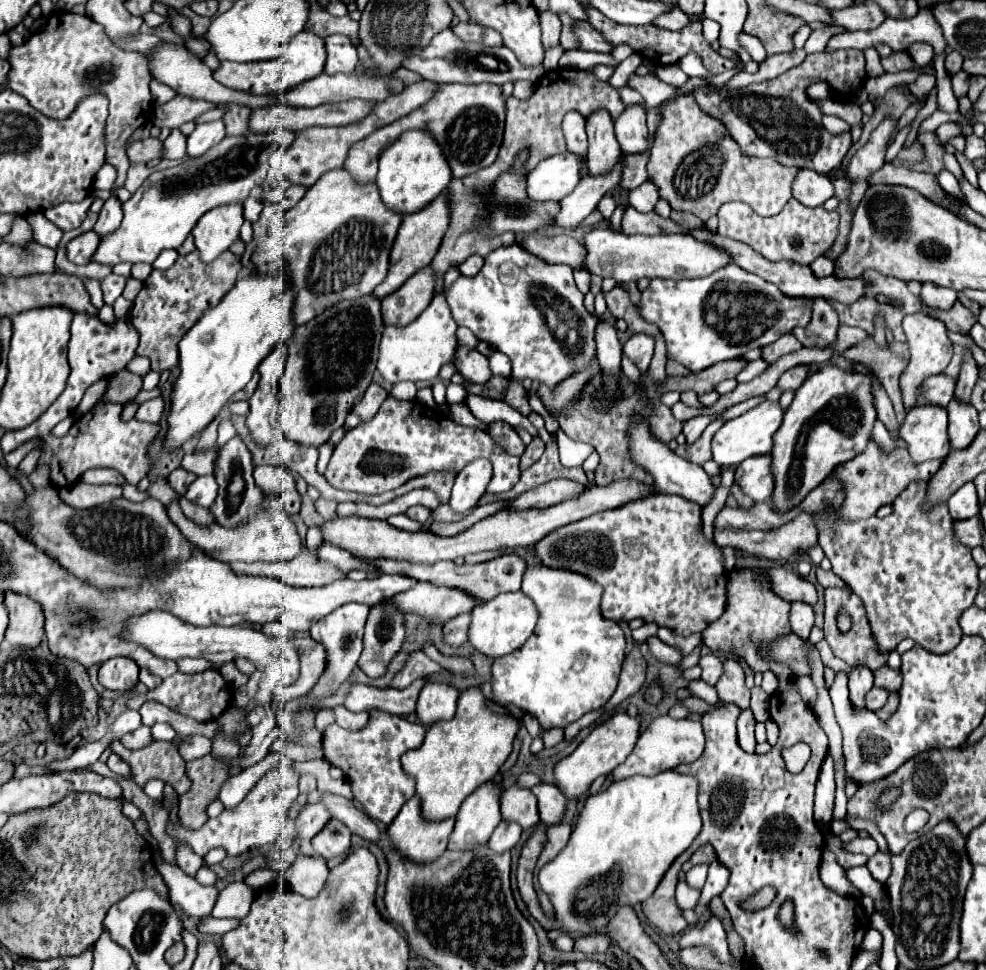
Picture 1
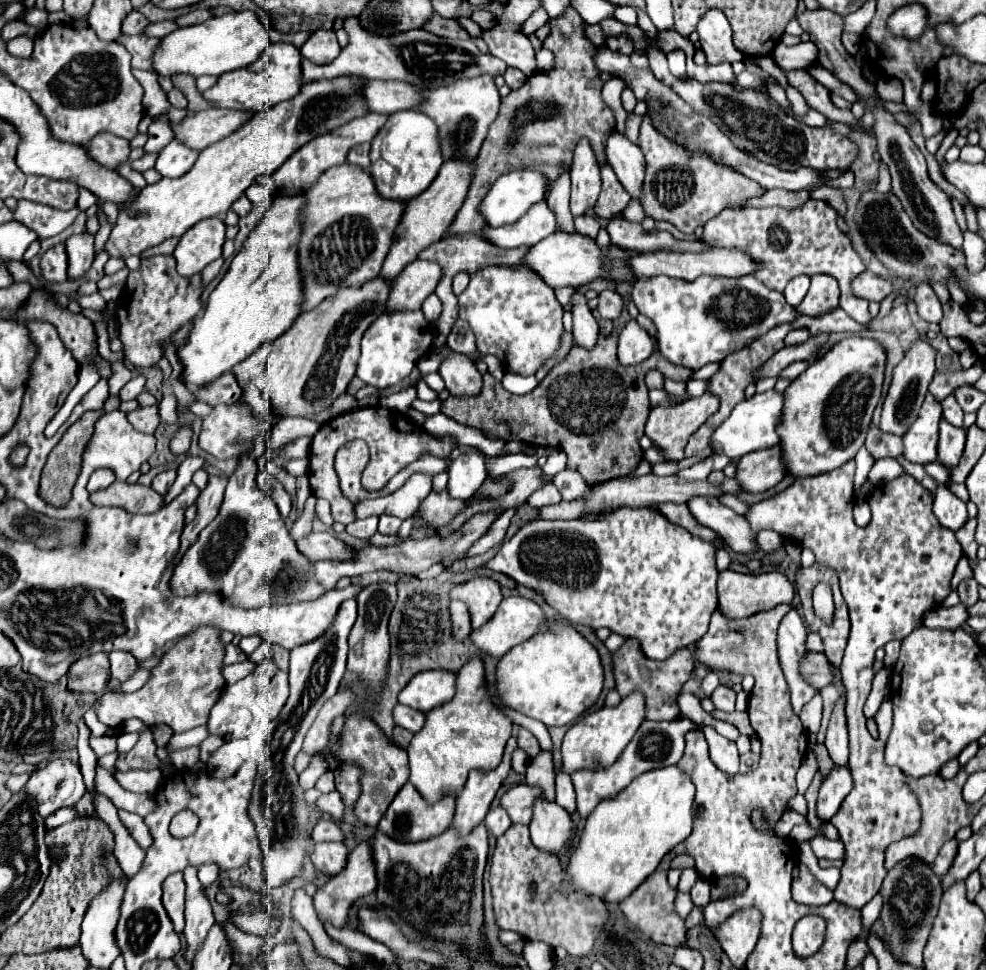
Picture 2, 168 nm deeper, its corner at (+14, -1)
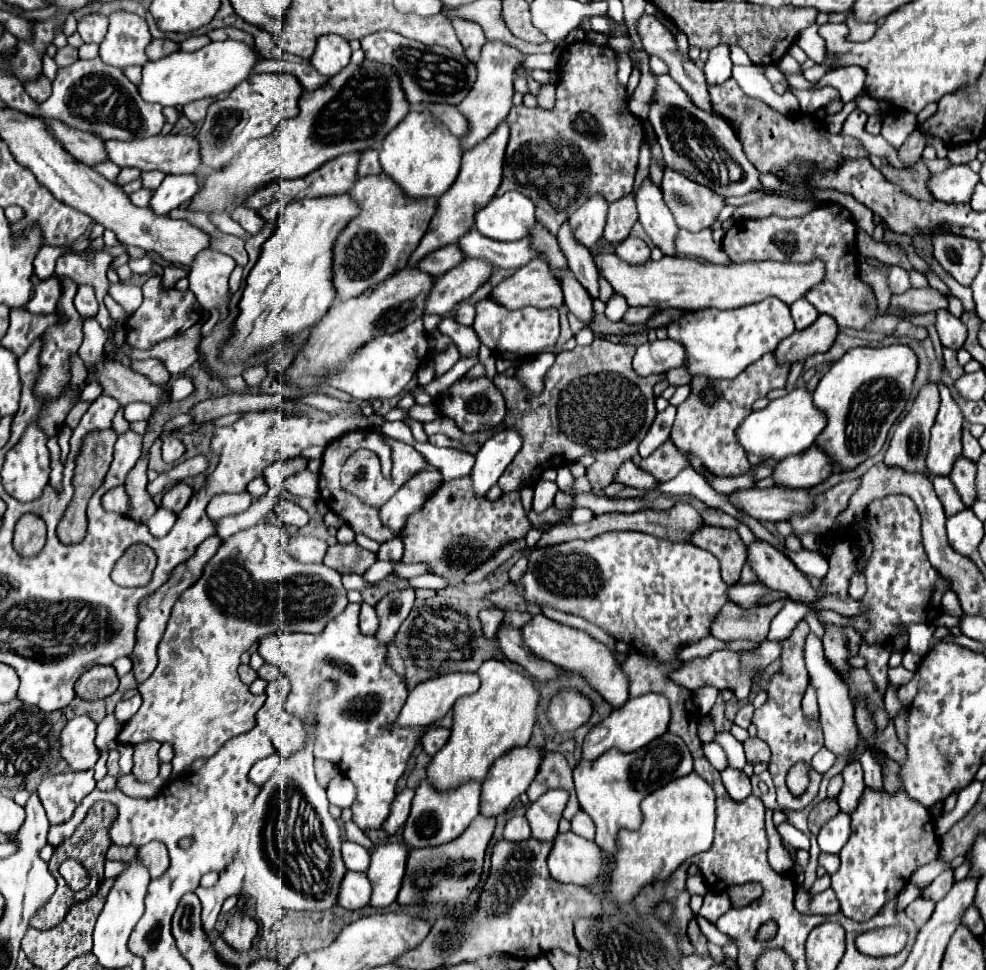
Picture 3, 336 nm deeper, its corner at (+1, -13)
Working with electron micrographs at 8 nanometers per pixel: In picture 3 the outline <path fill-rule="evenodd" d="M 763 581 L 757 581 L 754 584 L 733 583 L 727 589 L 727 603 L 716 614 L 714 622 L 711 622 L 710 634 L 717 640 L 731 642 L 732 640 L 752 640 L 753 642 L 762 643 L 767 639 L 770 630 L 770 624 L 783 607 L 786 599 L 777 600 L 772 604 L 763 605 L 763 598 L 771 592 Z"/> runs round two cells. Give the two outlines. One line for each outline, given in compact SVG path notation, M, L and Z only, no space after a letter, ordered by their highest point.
M757 581L754 584L733 583L727 589L727 601L735 603L736 606L748 610L763 605L763 598L771 592L763 581Z
M780 599L745 610L728 601L711 622L710 634L723 642L752 640L762 643L767 639L773 618L785 602L786 599Z

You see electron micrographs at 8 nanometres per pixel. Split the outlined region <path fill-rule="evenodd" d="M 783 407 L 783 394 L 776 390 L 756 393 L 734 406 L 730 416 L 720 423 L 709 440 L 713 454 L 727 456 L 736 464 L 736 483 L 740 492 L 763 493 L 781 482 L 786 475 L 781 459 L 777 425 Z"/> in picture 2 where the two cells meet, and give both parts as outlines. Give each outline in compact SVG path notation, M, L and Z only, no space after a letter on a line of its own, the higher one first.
M768 390L764 393L756 393L751 398L742 400L734 406L730 416L720 423L714 430L709 440L713 454L727 456L735 462L742 456L755 450L765 450L779 445L780 437L777 433L777 425L781 417L783 407L783 394L776 390Z
M779 445L755 450L736 461L736 483L740 492L763 493L781 482L786 475Z

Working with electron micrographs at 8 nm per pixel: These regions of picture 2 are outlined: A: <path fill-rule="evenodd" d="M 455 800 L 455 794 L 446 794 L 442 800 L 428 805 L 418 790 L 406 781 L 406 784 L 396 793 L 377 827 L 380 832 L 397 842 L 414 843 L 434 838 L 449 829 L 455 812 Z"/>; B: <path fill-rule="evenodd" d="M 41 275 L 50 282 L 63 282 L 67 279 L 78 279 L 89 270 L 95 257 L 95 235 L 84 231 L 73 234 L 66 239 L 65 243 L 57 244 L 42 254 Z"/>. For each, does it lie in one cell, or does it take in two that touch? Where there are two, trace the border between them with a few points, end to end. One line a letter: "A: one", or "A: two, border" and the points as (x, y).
A: one
B: two, border (65, 243), (67, 261), (67, 278)

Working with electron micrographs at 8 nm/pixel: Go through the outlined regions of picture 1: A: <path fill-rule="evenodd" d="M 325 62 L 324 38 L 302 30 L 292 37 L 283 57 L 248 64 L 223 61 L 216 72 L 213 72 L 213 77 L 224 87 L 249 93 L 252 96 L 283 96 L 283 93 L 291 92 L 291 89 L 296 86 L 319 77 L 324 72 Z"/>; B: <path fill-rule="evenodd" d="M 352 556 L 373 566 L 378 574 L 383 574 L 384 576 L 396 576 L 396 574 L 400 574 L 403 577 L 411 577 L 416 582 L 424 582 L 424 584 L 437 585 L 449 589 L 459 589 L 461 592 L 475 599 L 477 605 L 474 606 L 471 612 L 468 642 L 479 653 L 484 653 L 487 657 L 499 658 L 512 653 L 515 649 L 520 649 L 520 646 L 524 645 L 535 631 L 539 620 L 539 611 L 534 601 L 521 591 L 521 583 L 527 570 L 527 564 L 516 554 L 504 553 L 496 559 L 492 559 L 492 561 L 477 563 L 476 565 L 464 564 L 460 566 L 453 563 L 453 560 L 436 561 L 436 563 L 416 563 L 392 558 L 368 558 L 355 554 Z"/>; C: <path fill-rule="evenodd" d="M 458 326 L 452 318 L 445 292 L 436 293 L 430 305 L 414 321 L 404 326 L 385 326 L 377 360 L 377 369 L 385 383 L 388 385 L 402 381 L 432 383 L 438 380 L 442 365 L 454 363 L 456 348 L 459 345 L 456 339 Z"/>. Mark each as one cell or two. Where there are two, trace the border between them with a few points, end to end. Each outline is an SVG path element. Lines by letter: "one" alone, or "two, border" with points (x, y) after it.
A: one
B: two, border (520, 590), (502, 592), (486, 602), (477, 604)
C: one

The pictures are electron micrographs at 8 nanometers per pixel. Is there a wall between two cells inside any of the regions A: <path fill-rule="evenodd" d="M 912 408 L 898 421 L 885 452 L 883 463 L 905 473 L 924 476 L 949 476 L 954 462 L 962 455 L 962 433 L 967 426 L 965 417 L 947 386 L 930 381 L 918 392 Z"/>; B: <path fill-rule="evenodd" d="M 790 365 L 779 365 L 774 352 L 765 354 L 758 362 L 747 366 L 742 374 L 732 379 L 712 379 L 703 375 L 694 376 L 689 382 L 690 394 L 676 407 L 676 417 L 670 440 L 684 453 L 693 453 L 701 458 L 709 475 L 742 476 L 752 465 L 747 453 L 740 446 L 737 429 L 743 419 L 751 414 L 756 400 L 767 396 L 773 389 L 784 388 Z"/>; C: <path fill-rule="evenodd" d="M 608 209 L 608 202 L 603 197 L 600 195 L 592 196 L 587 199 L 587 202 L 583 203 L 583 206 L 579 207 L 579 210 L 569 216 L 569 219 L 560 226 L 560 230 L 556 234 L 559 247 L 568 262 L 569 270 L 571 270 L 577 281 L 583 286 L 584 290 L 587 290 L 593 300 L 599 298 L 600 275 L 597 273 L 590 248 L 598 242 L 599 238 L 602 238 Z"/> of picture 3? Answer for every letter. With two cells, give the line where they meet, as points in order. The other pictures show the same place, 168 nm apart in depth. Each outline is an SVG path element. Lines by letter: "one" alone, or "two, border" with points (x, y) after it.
A: two, border (938, 385), (939, 407), (929, 430), (929, 447), (925, 459), (927, 471), (931, 475)
B: one
C: two, border (567, 221), (572, 237), (589, 249)

